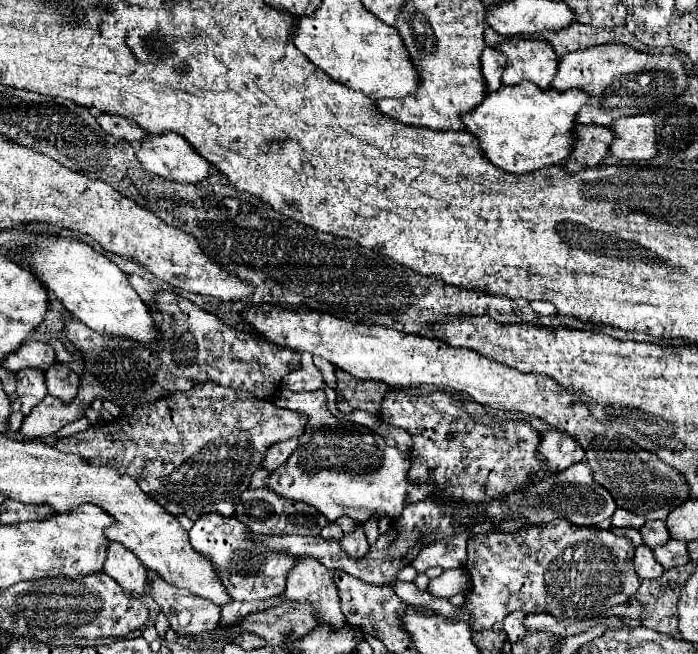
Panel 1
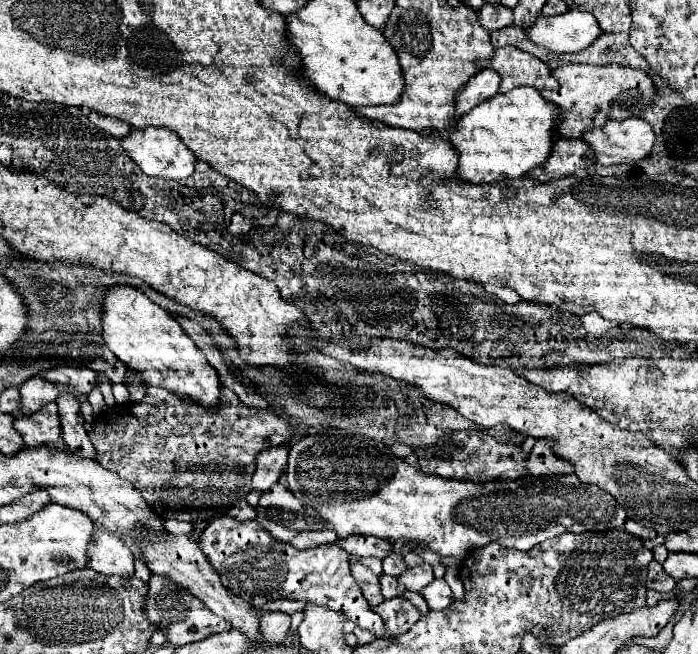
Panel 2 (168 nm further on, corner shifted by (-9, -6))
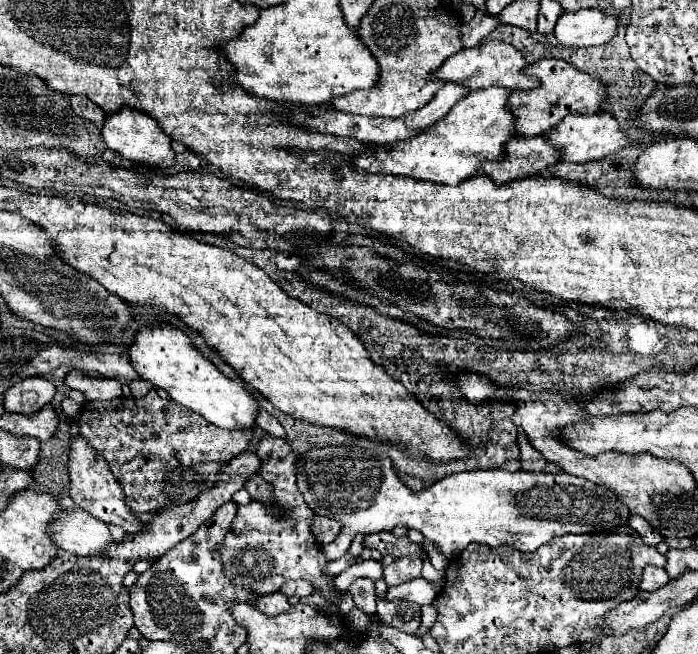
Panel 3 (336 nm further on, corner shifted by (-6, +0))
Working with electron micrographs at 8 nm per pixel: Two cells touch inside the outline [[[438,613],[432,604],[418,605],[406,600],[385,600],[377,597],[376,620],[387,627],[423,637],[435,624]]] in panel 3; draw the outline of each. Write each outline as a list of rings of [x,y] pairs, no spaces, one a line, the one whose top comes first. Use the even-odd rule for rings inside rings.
[[[377,597],[376,620],[387,627],[414,634],[421,622],[421,605],[406,600],[385,600]]]
[[[432,604],[421,605],[421,622],[419,629],[414,633],[415,636],[419,636],[419,638],[423,637],[426,633],[429,632],[430,628],[435,624],[436,617],[438,616],[436,612],[436,608],[432,606]]]

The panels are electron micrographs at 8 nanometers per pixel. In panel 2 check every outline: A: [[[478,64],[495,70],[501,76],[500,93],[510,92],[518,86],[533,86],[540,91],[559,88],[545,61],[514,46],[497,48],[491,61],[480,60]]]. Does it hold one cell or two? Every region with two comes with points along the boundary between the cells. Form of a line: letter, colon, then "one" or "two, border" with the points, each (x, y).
A: one

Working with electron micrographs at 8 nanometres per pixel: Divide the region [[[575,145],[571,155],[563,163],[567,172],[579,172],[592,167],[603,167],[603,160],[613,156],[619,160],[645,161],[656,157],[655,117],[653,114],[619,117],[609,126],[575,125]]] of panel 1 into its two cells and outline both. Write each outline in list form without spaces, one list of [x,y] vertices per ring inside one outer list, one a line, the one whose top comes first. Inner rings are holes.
[[[653,114],[619,117],[609,126],[614,138],[609,155],[619,160],[645,161],[656,157],[655,117]]]
[[[575,125],[574,127],[575,145],[571,155],[563,163],[567,172],[579,172],[592,167],[603,167],[603,160],[609,156],[609,146],[614,138],[612,130],[607,126]]]

